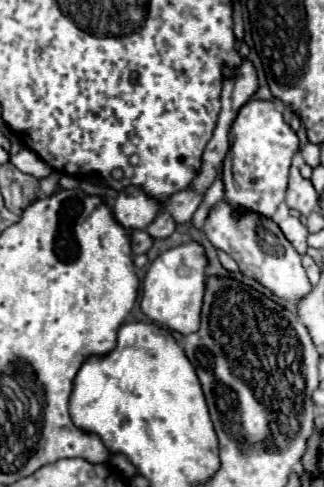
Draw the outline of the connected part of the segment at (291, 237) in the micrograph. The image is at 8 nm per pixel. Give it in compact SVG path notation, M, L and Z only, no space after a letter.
M286 216L286 218L282 218L278 222L278 226L282 228L282 232L288 238L288 242L296 248L296 252L300 256L304 256L306 254L306 248L308 248L308 244L306 244L308 230L302 226L302 222L296 216Z

